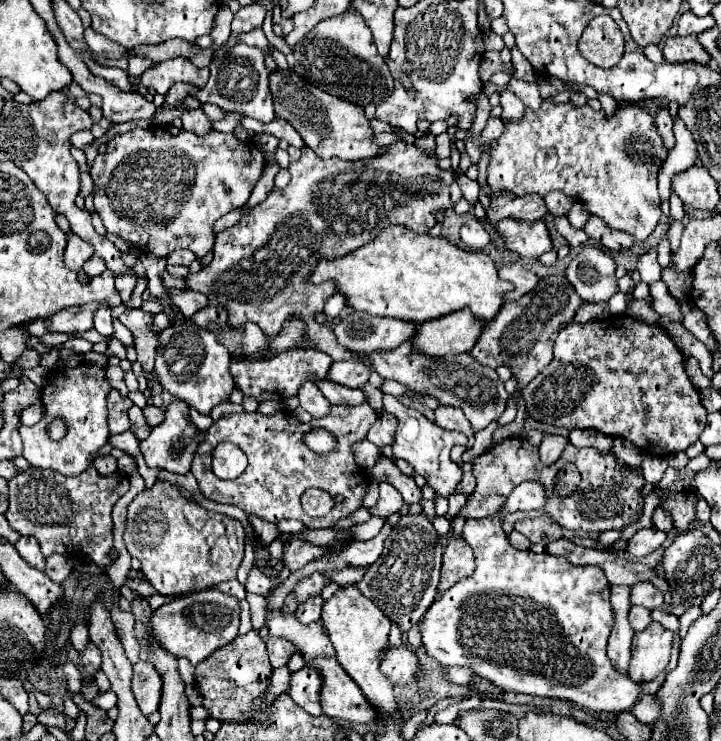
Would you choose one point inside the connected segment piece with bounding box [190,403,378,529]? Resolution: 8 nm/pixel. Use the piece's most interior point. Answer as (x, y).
(280, 468)

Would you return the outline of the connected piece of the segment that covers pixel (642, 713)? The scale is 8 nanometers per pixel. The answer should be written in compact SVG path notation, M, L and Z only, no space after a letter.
M642 695L636 707L632 709L632 715L640 723L654 723L658 719L658 713L660 713L660 701L656 701L656 697L652 695Z

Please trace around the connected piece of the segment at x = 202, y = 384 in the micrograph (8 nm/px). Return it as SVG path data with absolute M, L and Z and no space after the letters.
M182 311L174 313L170 319L170 327L160 331L160 351L156 351L156 375L160 385L170 391L170 395L184 399L196 411L208 415L212 407L228 401L234 391L234 379L230 373L232 355L226 351L222 343L218 343L216 335L198 327Z

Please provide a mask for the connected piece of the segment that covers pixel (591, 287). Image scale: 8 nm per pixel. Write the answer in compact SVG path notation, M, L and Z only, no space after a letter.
M586 245L568 265L566 279L584 301L600 303L618 291L614 269L616 263L606 251Z

